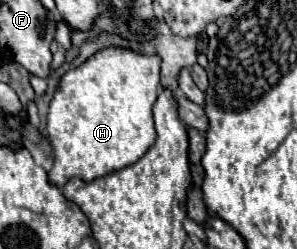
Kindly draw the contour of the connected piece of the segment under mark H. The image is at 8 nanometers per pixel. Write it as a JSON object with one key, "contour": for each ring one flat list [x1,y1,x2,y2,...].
{"contour":[[103,48,87,58,79,68,67,70,53,94,51,108,47,114,47,136,53,146,55,164,49,172,49,180,55,186,63,186,69,178,93,180,105,176,113,170,129,166,137,162,147,148,155,142,155,128,153,128,153,102,159,92,159,68,161,56,141,54,131,48]]}

